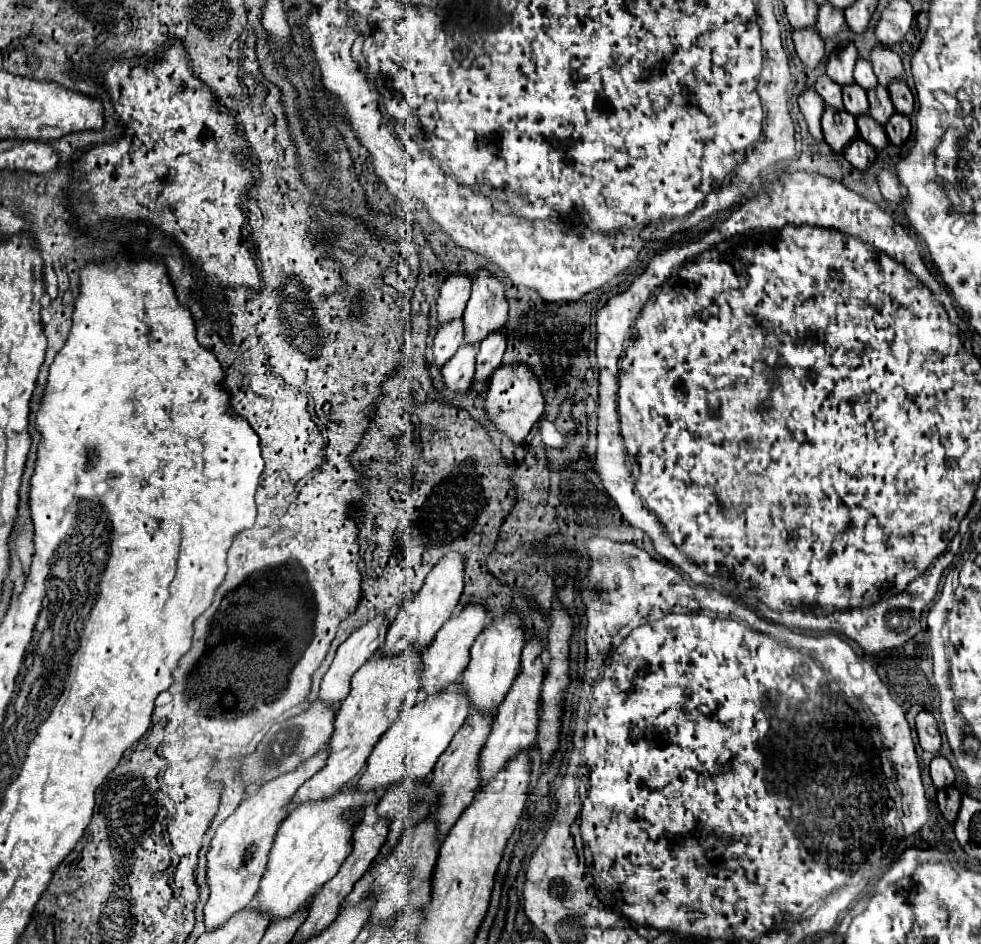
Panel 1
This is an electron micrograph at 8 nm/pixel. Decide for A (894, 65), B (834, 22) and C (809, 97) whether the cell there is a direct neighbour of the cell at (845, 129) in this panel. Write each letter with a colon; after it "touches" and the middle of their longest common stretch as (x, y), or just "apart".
A: apart
B: apart
C: touches (821, 126)

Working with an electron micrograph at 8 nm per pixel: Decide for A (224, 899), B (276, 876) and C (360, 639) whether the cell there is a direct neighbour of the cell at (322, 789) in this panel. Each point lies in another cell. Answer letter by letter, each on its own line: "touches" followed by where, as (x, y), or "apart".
A: touches (304, 782)
B: touches (320, 800)
C: touches (351, 677)

